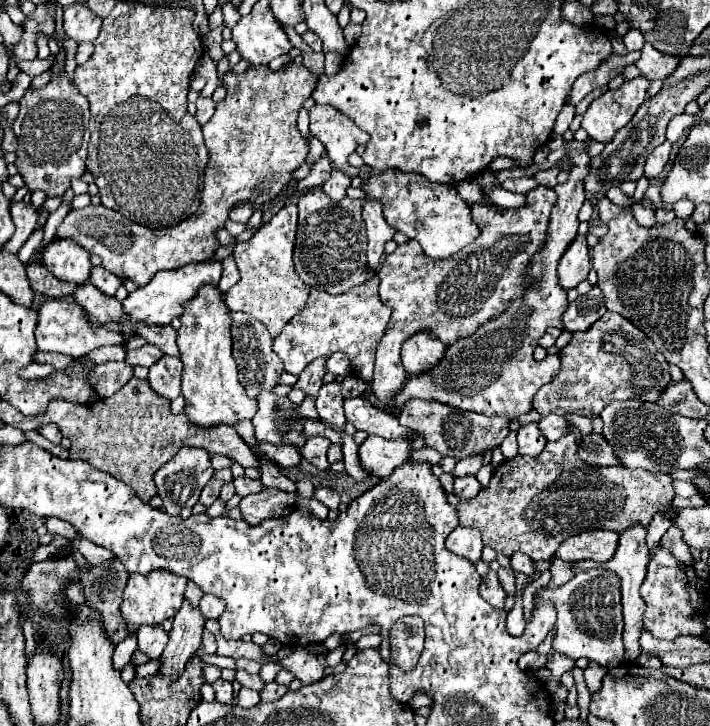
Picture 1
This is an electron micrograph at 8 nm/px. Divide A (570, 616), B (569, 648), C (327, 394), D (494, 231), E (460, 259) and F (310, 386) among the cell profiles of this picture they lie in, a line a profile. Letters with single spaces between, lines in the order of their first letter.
A B
C
D E
F

